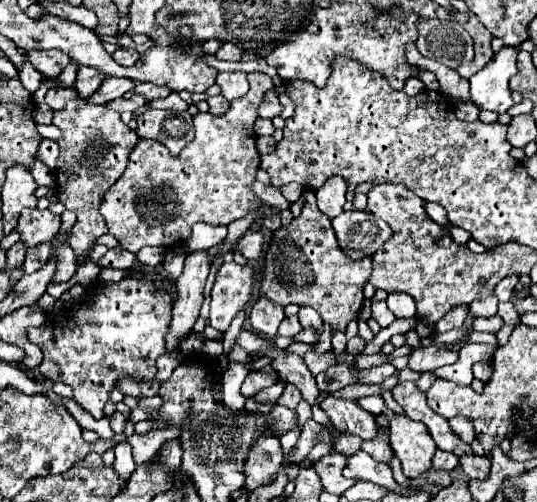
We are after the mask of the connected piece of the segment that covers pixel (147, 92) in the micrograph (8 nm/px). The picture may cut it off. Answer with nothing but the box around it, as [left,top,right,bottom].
[133,82,171,104]

